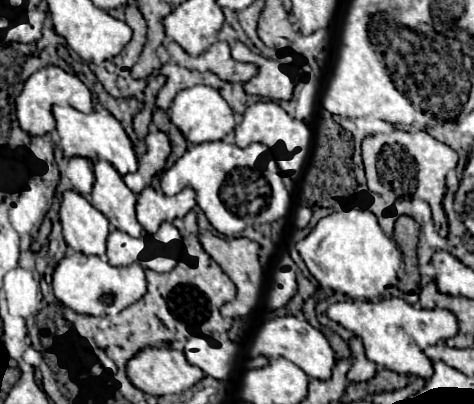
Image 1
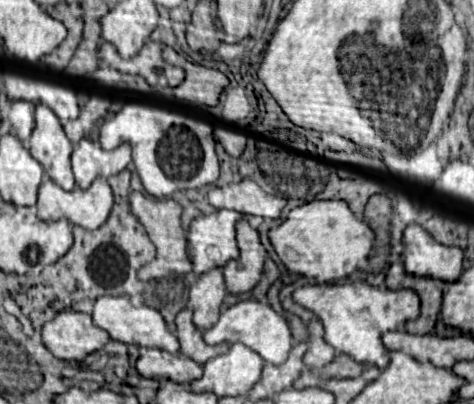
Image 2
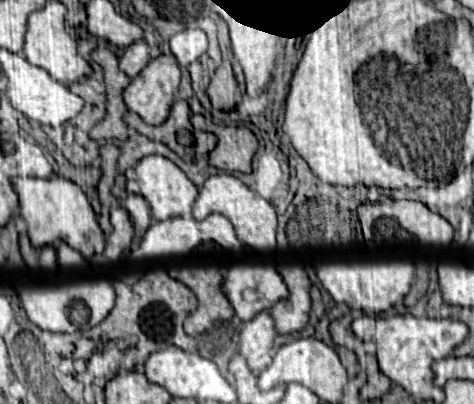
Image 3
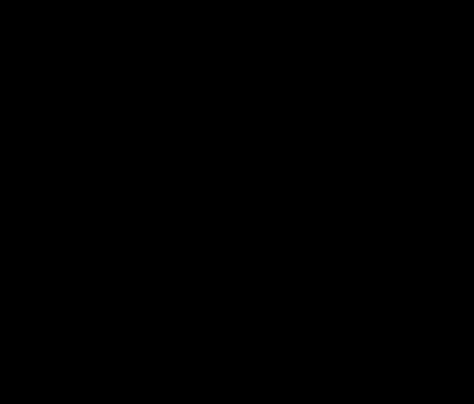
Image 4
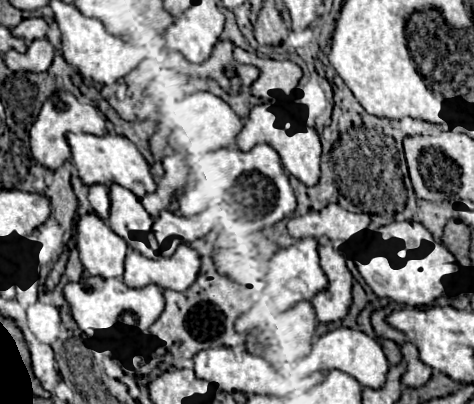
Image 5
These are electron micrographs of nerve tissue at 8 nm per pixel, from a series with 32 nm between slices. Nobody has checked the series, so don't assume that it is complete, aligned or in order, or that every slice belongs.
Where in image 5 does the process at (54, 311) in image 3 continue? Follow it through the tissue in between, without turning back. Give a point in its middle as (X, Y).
(104, 308)

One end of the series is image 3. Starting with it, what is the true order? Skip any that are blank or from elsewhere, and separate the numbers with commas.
3, 5, 2, 1

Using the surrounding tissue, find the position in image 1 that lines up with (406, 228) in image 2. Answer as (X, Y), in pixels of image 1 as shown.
(435, 253)

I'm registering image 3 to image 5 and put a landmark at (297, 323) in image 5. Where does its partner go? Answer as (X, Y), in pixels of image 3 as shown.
(258, 334)

